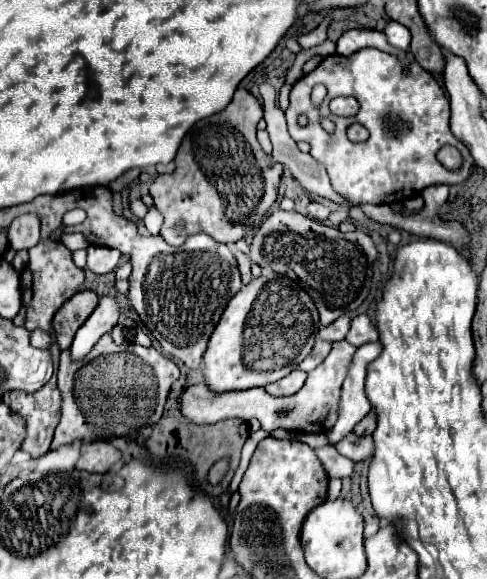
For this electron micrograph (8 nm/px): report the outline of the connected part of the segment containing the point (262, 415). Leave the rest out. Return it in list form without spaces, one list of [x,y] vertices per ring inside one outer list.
[[[336,341],[328,357],[314,371],[308,373],[304,387],[288,397],[272,397],[262,387],[246,391],[228,391],[228,393],[212,393],[212,389],[208,389],[204,383],[186,387],[186,391],[182,393],[182,413],[198,425],[218,423],[222,419],[238,417],[244,421],[258,419],[262,429],[268,433],[272,433],[274,429],[286,429],[294,433],[326,433],[326,429],[332,429],[338,417],[340,385],[348,375],[352,353],[356,353],[354,345],[350,345],[348,341]]]

